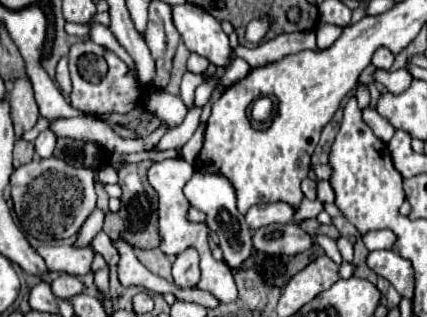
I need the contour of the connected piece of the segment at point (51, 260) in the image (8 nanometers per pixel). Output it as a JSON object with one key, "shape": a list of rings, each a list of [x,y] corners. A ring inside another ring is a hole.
{"shape":[[[43,245],[43,247],[37,247],[37,253],[45,259],[47,271],[51,273],[61,271],[77,277],[91,273],[91,261],[95,257],[95,251],[91,245],[83,249],[75,249],[71,245],[59,245],[59,247]]]}

